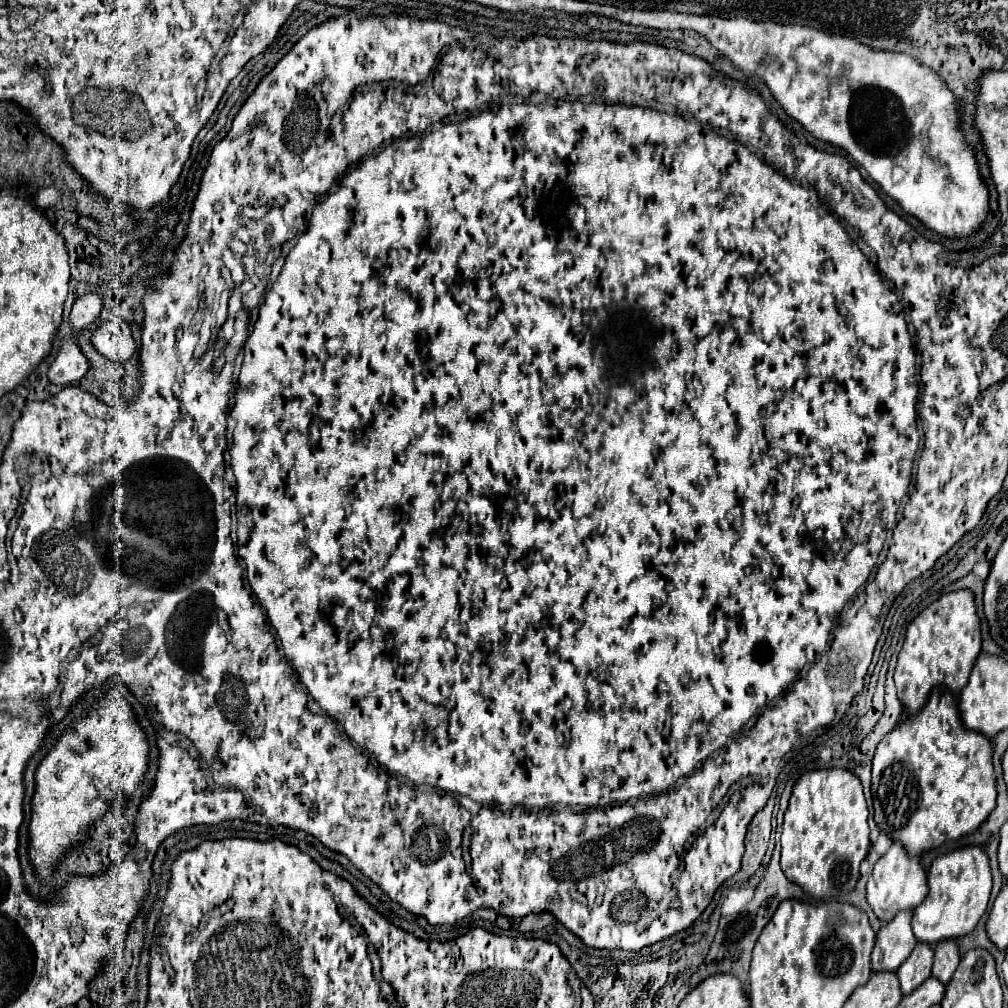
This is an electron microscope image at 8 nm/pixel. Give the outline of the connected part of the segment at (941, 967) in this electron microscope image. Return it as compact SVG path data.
M941 940L939 944L935 944L933 976L937 980L941 980L943 984L947 984L951 980L953 972L957 970L959 960L961 960L961 952L959 952L957 940Z

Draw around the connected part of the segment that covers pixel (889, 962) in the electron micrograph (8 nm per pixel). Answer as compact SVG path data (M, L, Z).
M911 910L899 912L891 922L883 924L883 928L877 934L877 942L871 954L871 966L873 972L895 972L911 954L917 940L911 930Z

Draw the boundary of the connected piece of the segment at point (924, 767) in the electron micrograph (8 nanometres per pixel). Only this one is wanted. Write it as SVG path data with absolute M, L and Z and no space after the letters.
M935 688L919 714L883 736L873 756L871 794L879 830L901 842L911 856L975 832L995 808L991 754L987 736L963 728L957 698L947 688Z

